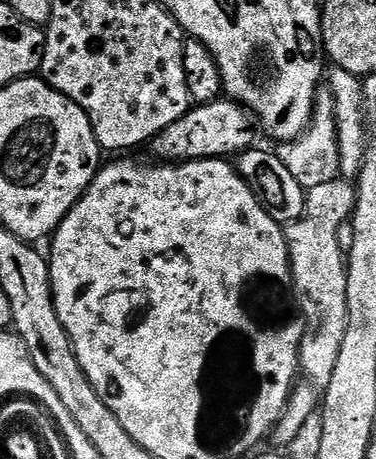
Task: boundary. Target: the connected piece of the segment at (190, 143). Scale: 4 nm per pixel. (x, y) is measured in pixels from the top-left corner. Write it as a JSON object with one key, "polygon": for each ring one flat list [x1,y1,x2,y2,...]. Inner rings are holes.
{"polygon":[[220,99,213,103,195,105,184,117,177,119,177,123,158,133,150,141,149,150,155,156,152,158,167,163,204,161,206,157,231,159,256,144,255,129,257,133,256,122,248,110,233,100]]}

